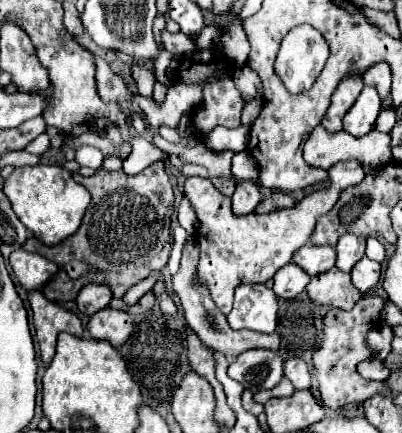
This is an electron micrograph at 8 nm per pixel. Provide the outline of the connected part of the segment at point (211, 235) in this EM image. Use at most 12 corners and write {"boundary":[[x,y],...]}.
{"boundary":[[330,169],[296,207],[232,215],[212,181],[190,177],[200,261],[194,283],[216,307],[266,283],[308,243],[316,219],[366,177]]}

